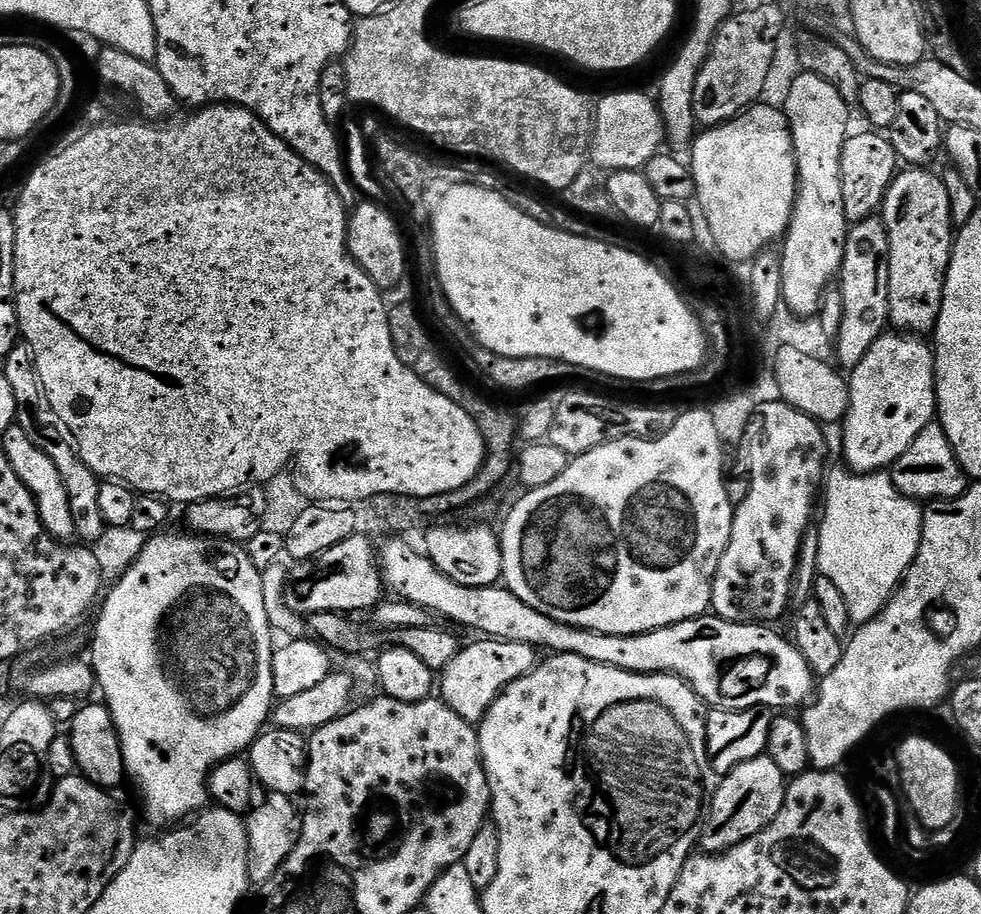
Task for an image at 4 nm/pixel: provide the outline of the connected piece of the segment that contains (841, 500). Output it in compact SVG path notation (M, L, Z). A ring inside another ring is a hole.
M839 466L827 473L826 512L821 530L818 530L819 575L830 578L838 590L842 590L842 598L846 598L846 610L850 610L853 625L869 624L875 620L885 606L892 601L910 566L916 560L920 549L920 539L924 529L924 512L915 500L906 498L900 493L887 471L865 472L863 474Z

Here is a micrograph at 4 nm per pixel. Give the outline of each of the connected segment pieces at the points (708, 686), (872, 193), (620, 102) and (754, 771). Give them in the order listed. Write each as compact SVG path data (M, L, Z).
M388 540L378 552L380 575L389 593L399 599L409 600L432 613L433 617L453 620L464 628L473 628L480 632L481 637L506 642L526 642L530 647L543 650L548 654L578 654L578 658L586 658L590 662L598 662L602 666L614 666L627 672L662 672L669 676L681 676L698 695L705 705L726 710L746 710L747 708L770 708L773 710L796 710L809 703L814 692L814 673L802 658L795 643L775 632L775 627L765 626L760 622L737 622L723 620L719 614L705 614L689 620L679 621L665 628L652 632L643 632L633 636L618 634L602 634L592 632L589 628L575 628L569 624L550 618L550 614L542 614L542 610L534 610L534 606L526 606L518 594L514 594L506 586L462 586L454 582L438 566L429 560L423 551L411 548L404 540Z
M867 130L868 132L860 132L849 135L848 141L844 144L842 150L842 202L846 206L846 218L849 225L857 224L863 220L873 219L881 211L884 196L888 192L888 188L892 185L892 181L898 175L898 157L896 150L892 145L892 141L887 135L881 134L876 130Z
M612 92L594 108L594 127L590 160L609 173L622 170L642 170L650 158L661 155L660 143L665 143L664 120L657 101L644 92Z
M767 754L750 762L742 762L742 766L729 772L719 783L715 785L712 807L706 813L698 836L699 847L708 854L726 852L729 848L754 838L754 834L766 830L766 826L770 826L770 822L778 818L784 805L786 775Z

